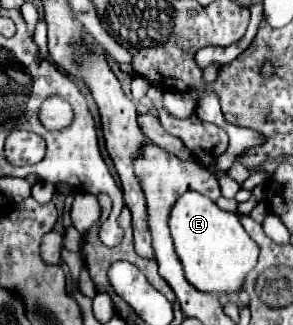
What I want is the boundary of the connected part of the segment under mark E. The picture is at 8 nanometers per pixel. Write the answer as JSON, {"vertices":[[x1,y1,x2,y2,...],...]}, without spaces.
{"vertices":[[186,192,174,202,168,226,174,238,174,248,192,286,218,296,242,290,246,272,256,266,258,244,242,228,238,214,220,210,210,198,204,198,202,194]]}

